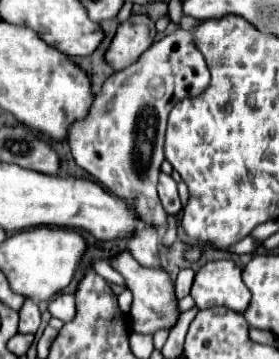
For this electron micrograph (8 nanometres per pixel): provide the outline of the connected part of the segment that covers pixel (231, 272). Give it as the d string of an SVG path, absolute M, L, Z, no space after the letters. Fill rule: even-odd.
M215 260L201 266L191 296L197 308L223 306L237 314L245 314L251 302L251 292L241 280L241 268L233 260Z

